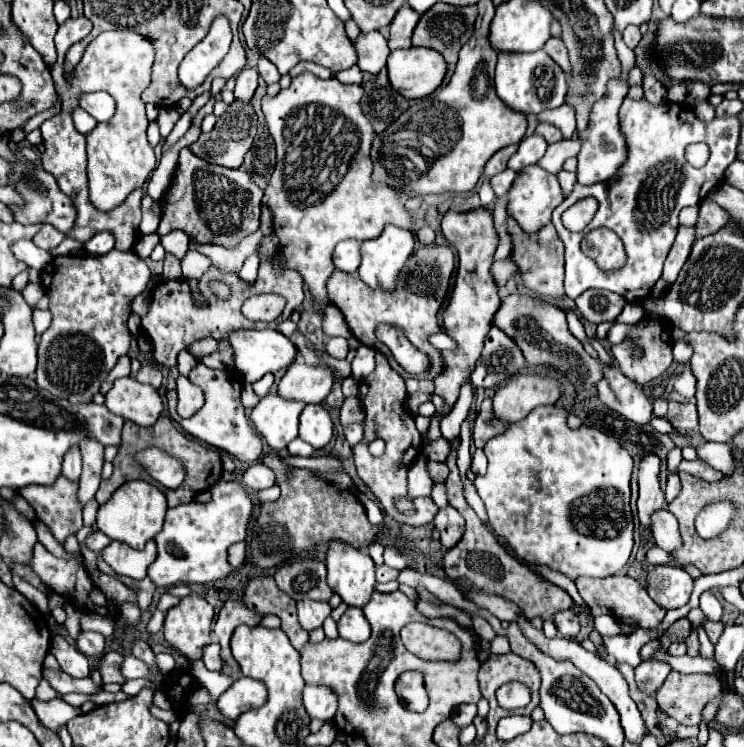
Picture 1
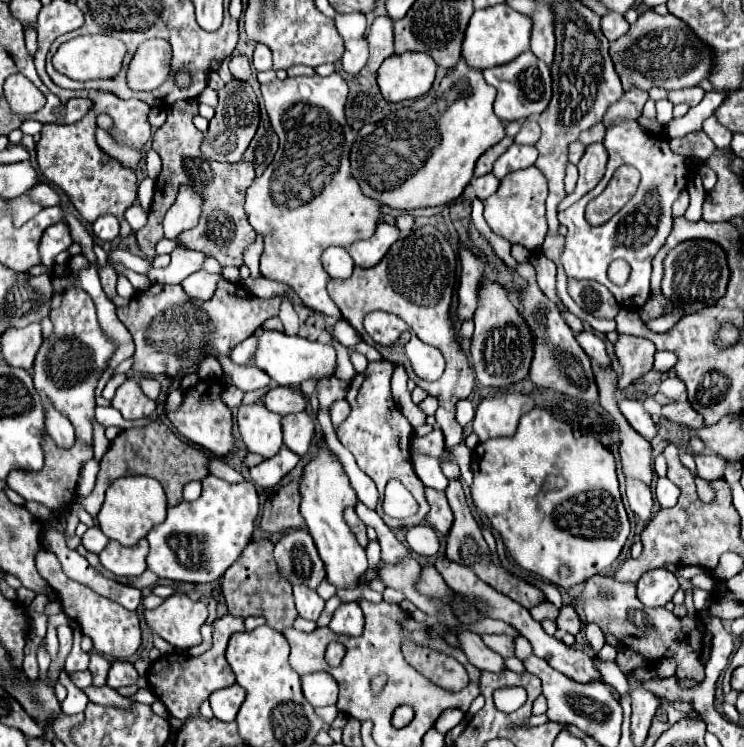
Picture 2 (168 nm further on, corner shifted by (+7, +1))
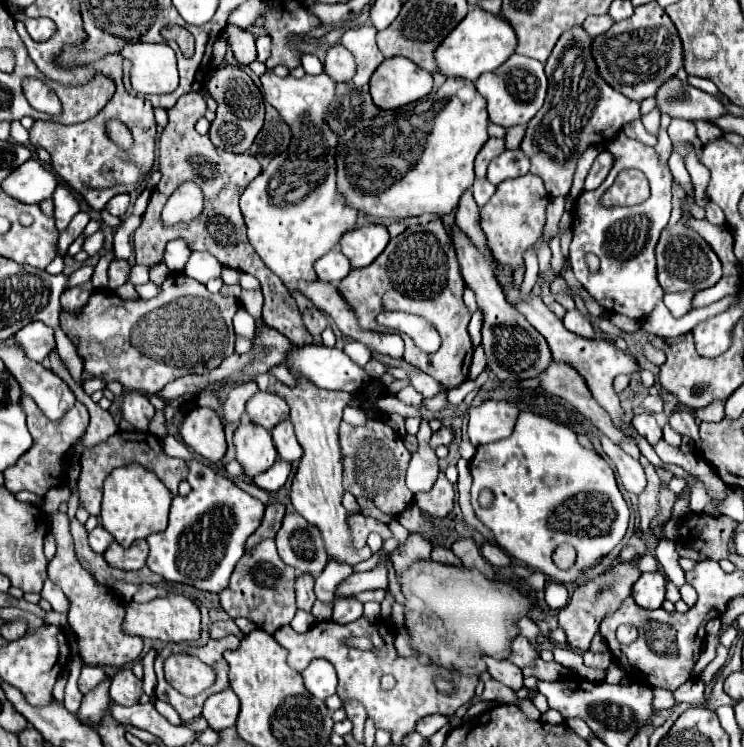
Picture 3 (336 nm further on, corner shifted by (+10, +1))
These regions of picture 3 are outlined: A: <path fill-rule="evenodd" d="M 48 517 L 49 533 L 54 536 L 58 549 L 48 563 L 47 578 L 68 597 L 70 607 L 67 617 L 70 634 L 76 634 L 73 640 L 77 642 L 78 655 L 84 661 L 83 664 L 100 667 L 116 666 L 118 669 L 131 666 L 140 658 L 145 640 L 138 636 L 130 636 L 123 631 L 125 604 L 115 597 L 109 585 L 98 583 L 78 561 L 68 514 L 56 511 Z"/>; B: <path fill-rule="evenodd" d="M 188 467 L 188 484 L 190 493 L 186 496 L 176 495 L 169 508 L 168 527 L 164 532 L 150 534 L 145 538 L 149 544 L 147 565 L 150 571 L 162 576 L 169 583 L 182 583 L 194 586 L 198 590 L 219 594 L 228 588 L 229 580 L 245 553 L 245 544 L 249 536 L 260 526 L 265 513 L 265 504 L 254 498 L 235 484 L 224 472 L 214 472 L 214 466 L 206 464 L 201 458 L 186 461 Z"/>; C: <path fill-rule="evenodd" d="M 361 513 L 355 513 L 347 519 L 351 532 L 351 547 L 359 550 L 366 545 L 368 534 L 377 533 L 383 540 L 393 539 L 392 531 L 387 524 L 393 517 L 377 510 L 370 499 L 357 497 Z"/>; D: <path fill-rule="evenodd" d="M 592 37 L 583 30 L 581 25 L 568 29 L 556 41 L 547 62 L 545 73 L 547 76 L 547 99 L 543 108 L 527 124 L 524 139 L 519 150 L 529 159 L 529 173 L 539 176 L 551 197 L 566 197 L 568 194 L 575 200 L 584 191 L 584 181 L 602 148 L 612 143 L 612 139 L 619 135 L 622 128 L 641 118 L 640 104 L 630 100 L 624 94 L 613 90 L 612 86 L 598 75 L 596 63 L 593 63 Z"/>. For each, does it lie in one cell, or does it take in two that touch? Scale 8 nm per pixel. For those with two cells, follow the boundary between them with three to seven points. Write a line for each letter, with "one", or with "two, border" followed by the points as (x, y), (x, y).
A: one
B: one
C: two, border (360, 513), (383, 521), (386, 524)
D: two, border (601, 148), (597, 145), (590, 145), (577, 158), (572, 182), (569, 186), (569, 193)

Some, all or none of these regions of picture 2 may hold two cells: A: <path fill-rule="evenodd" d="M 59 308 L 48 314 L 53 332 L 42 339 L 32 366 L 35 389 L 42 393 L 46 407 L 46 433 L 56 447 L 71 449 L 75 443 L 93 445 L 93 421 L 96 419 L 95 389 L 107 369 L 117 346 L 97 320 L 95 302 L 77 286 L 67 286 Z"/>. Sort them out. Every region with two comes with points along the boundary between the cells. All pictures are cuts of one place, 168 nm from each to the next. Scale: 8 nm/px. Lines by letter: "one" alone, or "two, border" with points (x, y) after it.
A: two, border (44, 397), (66, 417), (73, 429), (76, 442)

